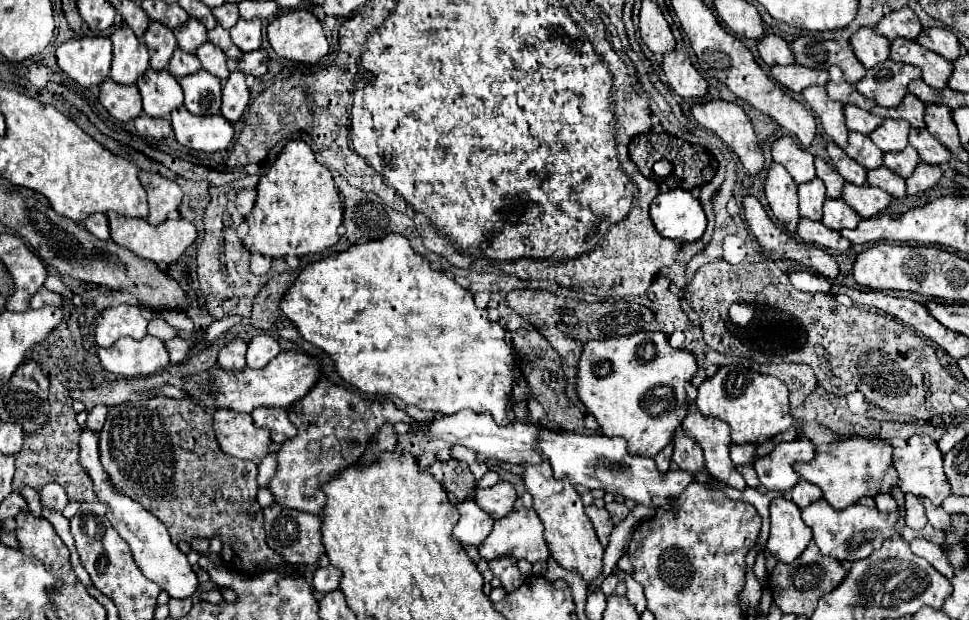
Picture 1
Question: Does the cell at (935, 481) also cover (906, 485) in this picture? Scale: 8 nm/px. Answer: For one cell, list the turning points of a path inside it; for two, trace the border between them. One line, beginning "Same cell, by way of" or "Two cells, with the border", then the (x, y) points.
Same cell, by way of (935, 485)

